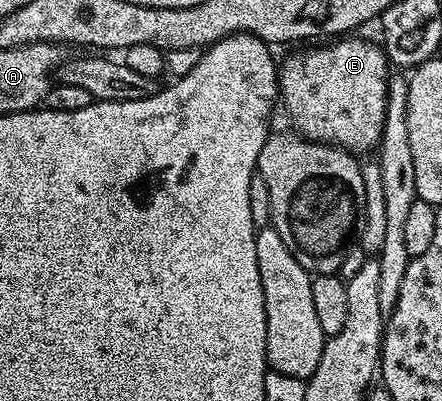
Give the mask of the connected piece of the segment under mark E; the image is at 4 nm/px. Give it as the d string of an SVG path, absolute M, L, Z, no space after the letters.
M338 39L333 43L322 43L319 49L306 49L303 53L294 53L286 62L281 62L278 74L278 92L280 94L280 105L286 108L286 113L290 116L293 132L303 136L308 141L320 141L328 145L338 145L342 149L348 149L355 155L363 155L369 151L377 150L378 141L382 138L382 128L384 127L384 115L386 114L386 104L388 103L388 83L392 76L392 66L386 60L386 51L381 44L370 41L350 41L354 39Z

